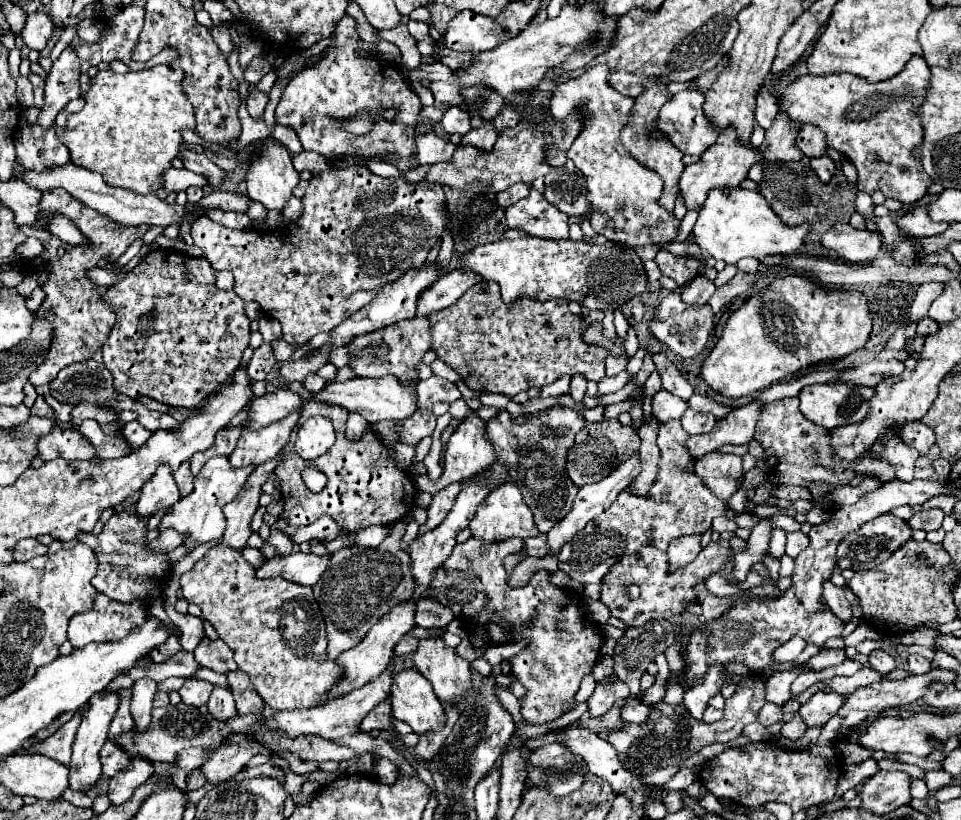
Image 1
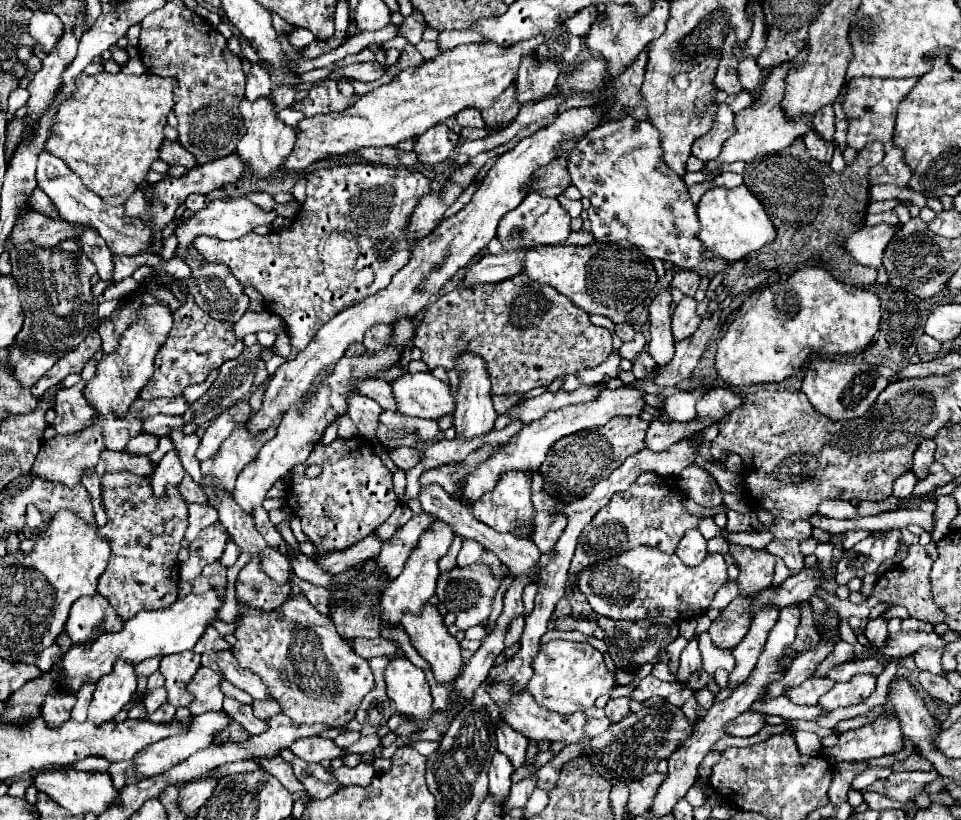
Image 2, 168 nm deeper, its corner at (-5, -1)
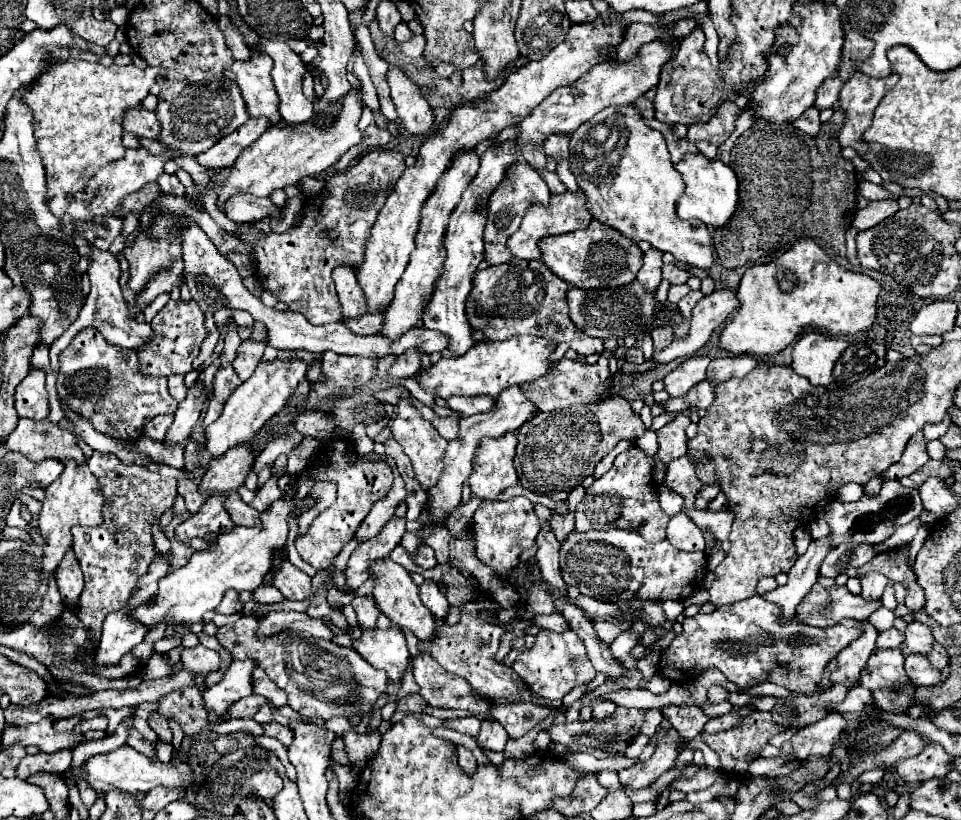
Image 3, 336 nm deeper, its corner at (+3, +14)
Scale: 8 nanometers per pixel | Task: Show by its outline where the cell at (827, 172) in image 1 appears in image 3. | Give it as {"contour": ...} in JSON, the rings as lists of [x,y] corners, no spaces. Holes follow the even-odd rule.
{"contour":[[[812,106],[812,108],[808,108],[808,112],[804,112],[804,116],[800,116],[800,120],[794,122],[794,126],[800,132],[808,134],[808,136],[816,136],[820,132],[820,118],[818,118],[818,114],[820,112],[816,112],[816,108]]]}

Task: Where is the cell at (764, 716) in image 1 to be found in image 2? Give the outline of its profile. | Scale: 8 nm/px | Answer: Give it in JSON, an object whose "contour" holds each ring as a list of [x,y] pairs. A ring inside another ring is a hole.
{"contour":[[[746,711],[746,713],[738,715],[736,719],[732,719],[730,725],[726,725],[726,735],[732,735],[732,737],[750,737],[750,735],[756,735],[764,727],[764,717],[766,715]]]}

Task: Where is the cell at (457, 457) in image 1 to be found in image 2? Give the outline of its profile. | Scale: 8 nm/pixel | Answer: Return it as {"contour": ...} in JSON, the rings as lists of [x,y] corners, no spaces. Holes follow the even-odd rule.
{"contour":[[[462,353],[456,357],[456,371],[460,377],[458,393],[456,393],[456,413],[454,413],[454,427],[458,437],[478,437],[488,431],[492,431],[494,421],[498,417],[496,409],[492,407],[492,395],[490,395],[490,377],[486,369],[486,361],[480,355],[474,353]]]}

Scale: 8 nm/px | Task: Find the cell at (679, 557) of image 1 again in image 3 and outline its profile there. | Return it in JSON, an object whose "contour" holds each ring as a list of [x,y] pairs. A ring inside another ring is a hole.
{"contour":[[[684,512],[670,518],[668,528],[666,528],[666,538],[674,548],[680,548],[684,552],[704,550],[706,546],[702,530]]]}

